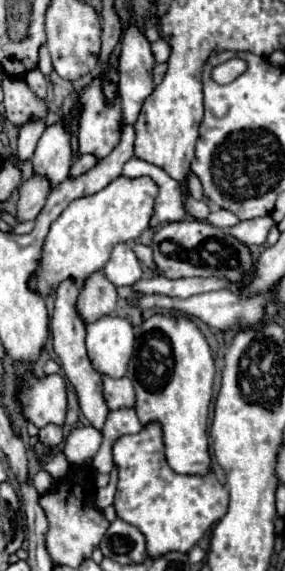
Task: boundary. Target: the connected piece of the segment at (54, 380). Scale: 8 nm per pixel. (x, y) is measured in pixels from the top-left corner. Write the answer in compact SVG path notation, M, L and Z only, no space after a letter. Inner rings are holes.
M49 375L49 377L25 377L23 389L19 393L19 399L23 403L25 417L35 423L39 429L55 423L65 423L67 413L67 397L65 397L65 381L61 375Z

